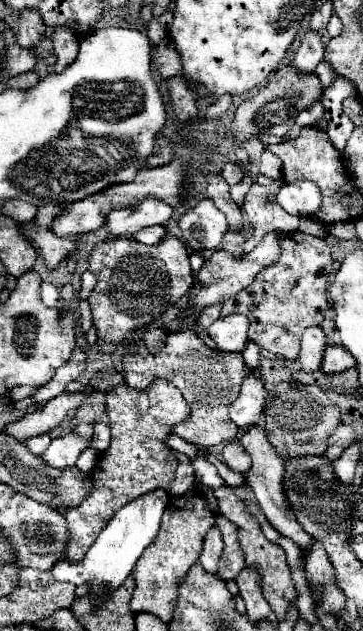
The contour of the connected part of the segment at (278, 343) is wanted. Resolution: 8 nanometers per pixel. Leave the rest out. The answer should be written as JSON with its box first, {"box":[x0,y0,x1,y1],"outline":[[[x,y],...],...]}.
{"box":[221,231,333,359],"outline":[[[301,231],[279,235],[281,257],[277,263],[265,267],[255,281],[239,291],[233,299],[223,301],[221,317],[243,313],[249,319],[249,341],[275,353],[283,359],[295,359],[299,355],[301,335],[311,325],[321,325],[329,311],[329,291],[333,259],[331,247],[321,237],[313,237]]]}

